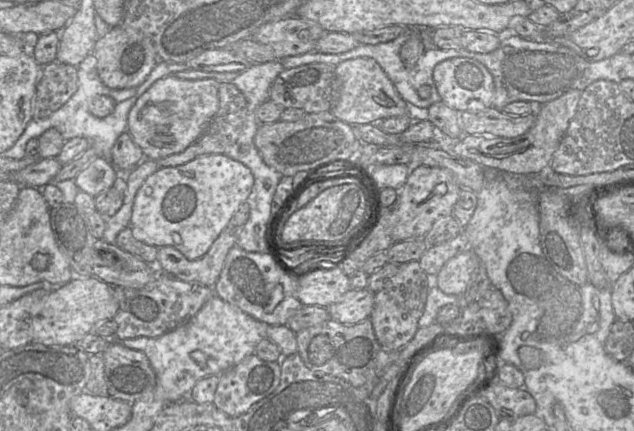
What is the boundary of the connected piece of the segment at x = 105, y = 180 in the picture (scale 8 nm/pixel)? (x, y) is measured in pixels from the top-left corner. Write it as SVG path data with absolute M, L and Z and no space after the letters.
M98 157L82 170L74 181L80 191L96 197L107 191L119 174L122 173L109 159Z

